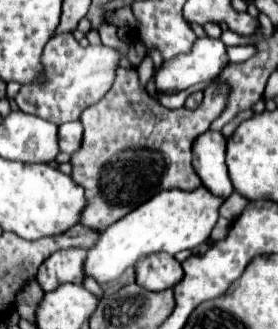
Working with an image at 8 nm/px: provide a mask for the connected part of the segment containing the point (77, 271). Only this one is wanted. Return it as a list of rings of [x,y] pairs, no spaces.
[[[70,248],[70,250],[58,250],[46,262],[42,262],[38,270],[38,284],[44,292],[56,290],[60,284],[74,282],[82,284],[82,264],[86,258],[84,248]]]

